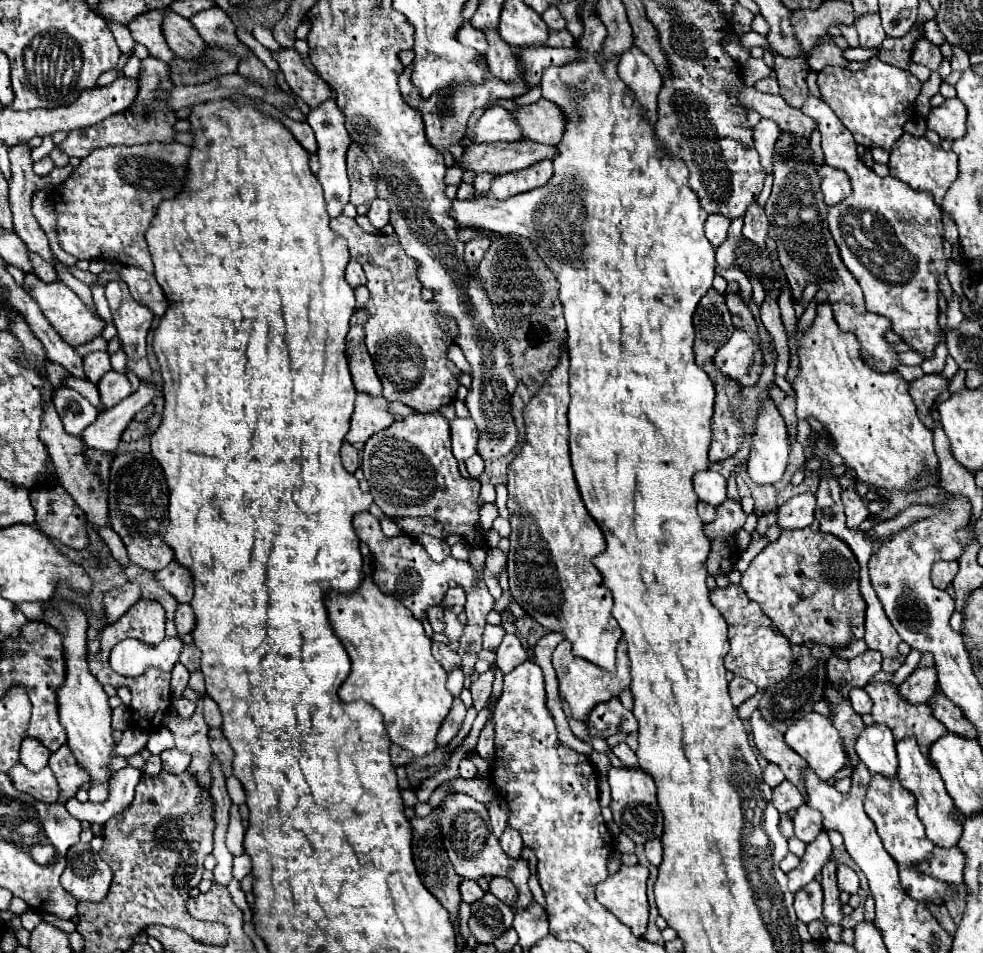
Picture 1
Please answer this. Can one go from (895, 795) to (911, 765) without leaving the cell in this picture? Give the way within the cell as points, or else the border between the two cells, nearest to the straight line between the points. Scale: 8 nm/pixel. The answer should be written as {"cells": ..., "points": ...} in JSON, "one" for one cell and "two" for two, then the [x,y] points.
{"cells":"two","points":[[896,776],[902,783],[902,786],[916,797],[917,813],[920,820],[924,823],[927,837],[932,842],[935,842],[935,847]]}

